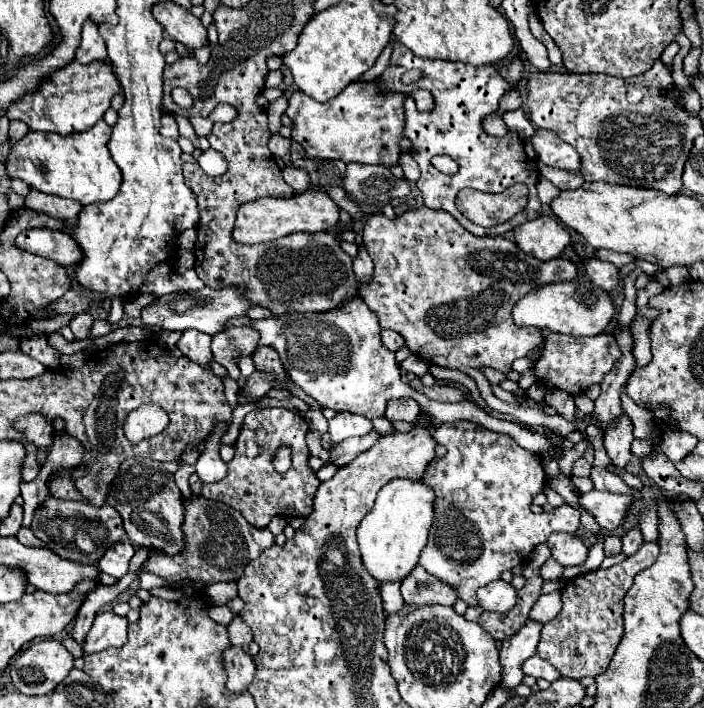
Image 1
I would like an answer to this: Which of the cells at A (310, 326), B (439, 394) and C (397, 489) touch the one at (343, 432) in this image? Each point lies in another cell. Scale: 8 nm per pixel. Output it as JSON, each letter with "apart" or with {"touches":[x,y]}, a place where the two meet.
{"A":{"touches":[354,413]},"B":"apart","C":"apart"}

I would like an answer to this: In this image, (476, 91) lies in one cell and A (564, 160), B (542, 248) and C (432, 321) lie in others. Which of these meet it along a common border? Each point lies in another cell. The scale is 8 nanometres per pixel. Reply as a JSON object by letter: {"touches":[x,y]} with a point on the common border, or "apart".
{"A":{"touches":[531,139]},"B":{"touches":[525,221]},"C":{"touches":[460,223]}}

